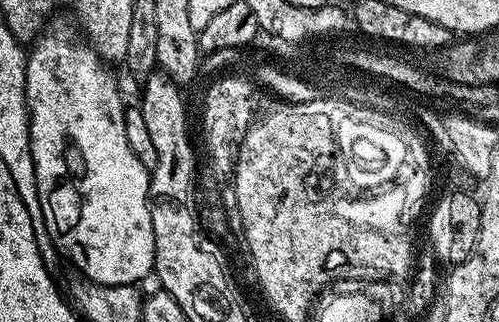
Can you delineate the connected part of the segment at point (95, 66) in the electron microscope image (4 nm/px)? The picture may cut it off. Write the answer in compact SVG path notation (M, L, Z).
M55 27L44 30L34 40L27 56L27 76L25 77L25 93L27 94L27 112L31 118L29 133L31 134L31 152L33 165L37 173L37 193L41 197L38 210L43 214L43 223L47 226L47 235L56 243L60 252L64 251L75 262L75 267L84 279L91 279L101 285L139 285L146 275L155 270L155 242L153 241L153 221L151 220L151 176L149 168L141 165L129 149L129 137L125 137L125 102L119 96L119 87L111 76L108 64L95 52L95 48L82 38L75 39L76 28Z

